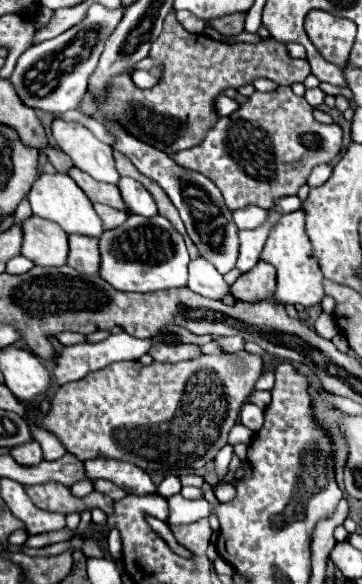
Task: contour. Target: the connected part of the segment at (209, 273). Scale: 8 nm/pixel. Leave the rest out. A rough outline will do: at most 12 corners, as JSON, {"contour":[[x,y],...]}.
{"contour":[[205,258],[191,260],[187,286],[213,300],[231,294]]}

